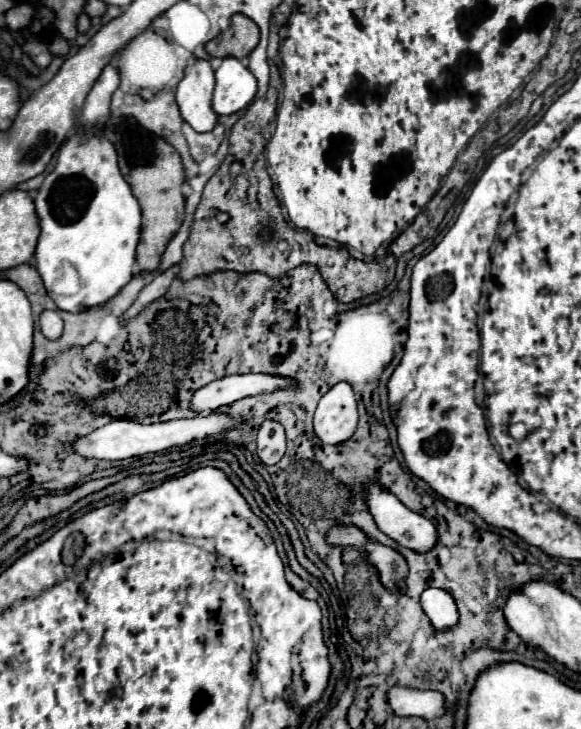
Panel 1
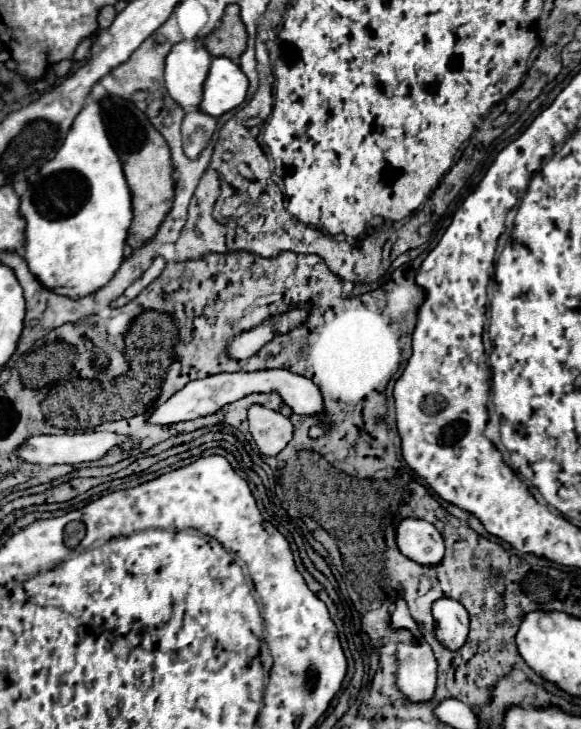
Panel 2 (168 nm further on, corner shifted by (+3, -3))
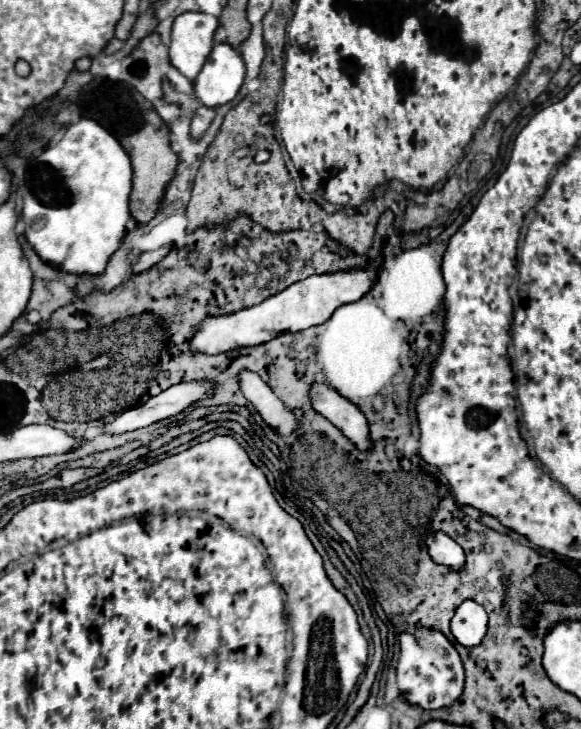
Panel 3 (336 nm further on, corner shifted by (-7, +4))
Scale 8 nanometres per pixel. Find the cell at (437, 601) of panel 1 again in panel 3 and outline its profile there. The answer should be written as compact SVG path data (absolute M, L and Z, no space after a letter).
M466 600L456 608L452 618L452 634L462 646L478 646L486 636L488 614L474 600Z

